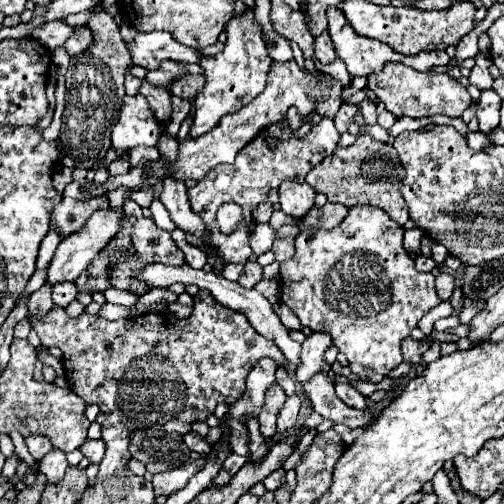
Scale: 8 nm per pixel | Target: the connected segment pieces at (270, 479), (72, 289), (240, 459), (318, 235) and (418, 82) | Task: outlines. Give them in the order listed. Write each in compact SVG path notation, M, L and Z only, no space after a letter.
M277 468L275 472L271 472L271 474L263 480L263 484L265 484L267 490L277 490L283 482L285 482L285 470L283 470L283 468Z
M61 282L53 286L53 302L59 308L65 308L69 302L73 302L77 298L77 286L73 282Z
M229 454L227 456L227 460L223 462L223 470L227 470L229 474L237 474L237 470L243 466L247 462L247 458L245 456L237 456L237 454Z
M353 206L341 226L325 232L301 232L295 240L295 250L291 260L281 262L281 302L289 306L303 326L331 332L333 344L349 360L349 370L361 376L361 380L383 380L389 370L403 362L401 340L441 302L435 294L435 276L417 272L413 260L403 250L403 228L381 210Z
M385 64L383 70L373 72L367 76L367 88L373 90L379 100L385 104L385 108L395 116L409 116L409 118L429 118L435 114L445 114L445 116L461 116L465 108L471 104L471 96L467 88L453 80L447 74L437 74L437 72L417 72L405 64Z

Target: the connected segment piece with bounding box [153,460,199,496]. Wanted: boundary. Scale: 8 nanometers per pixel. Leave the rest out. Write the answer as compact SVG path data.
M189 460L185 466L181 468L175 468L175 470L169 470L169 472L163 472L161 476L153 476L153 490L157 496L165 494L165 496L171 496L173 492L181 490L189 480L191 476L197 472L197 464L195 460Z

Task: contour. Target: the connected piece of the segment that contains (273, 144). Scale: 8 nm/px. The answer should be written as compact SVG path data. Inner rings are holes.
M331 118L321 120L317 126L313 126L309 130L309 134L303 140L293 138L293 132L287 128L287 122L275 124L273 128L267 128L265 132L261 132L253 142L249 142L249 146L245 146L233 164L219 164L215 166L201 182L197 182L197 186L189 188L189 202L195 214L199 214L211 234L211 248L203 246L201 250L219 250L221 258L225 262L247 262L247 258L253 254L251 246L249 246L249 232L245 228L245 224L251 220L251 212L257 208L257 204L267 202L267 192L271 188L279 188L279 184L283 180L297 180L297 182L305 182L307 172L317 166L325 156L329 156L339 142L339 132L333 124ZM227 202L235 202L243 208L243 216L245 216L245 224L241 224L241 228L229 236L221 236L217 232L217 222L215 222L215 212L219 210L219 206L227 204Z

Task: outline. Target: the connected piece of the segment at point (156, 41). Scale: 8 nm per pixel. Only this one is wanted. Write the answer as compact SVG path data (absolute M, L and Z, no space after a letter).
M145 32L137 34L129 44L131 64L141 66L145 70L159 68L163 60L175 60L175 62L199 62L201 54L197 54L195 48L185 48L183 44L177 44L173 36L167 32Z

